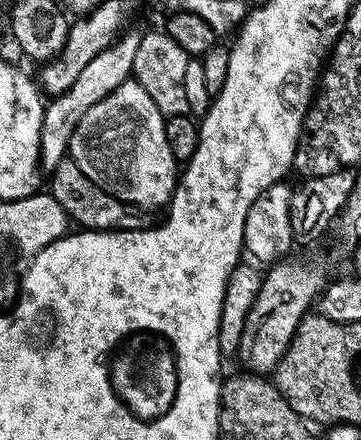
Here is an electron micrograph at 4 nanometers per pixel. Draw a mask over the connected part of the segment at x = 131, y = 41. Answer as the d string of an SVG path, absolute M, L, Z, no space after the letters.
M125 31L109 48L102 50L98 58L94 58L82 70L78 82L66 90L66 94L47 101L44 117L42 118L42 134L40 135L40 166L41 169L51 170L58 166L58 162L68 156L68 143L78 126L82 122L82 114L94 106L94 102L102 102L106 94L118 90L122 82L132 76L134 54L138 50L141 33Z

